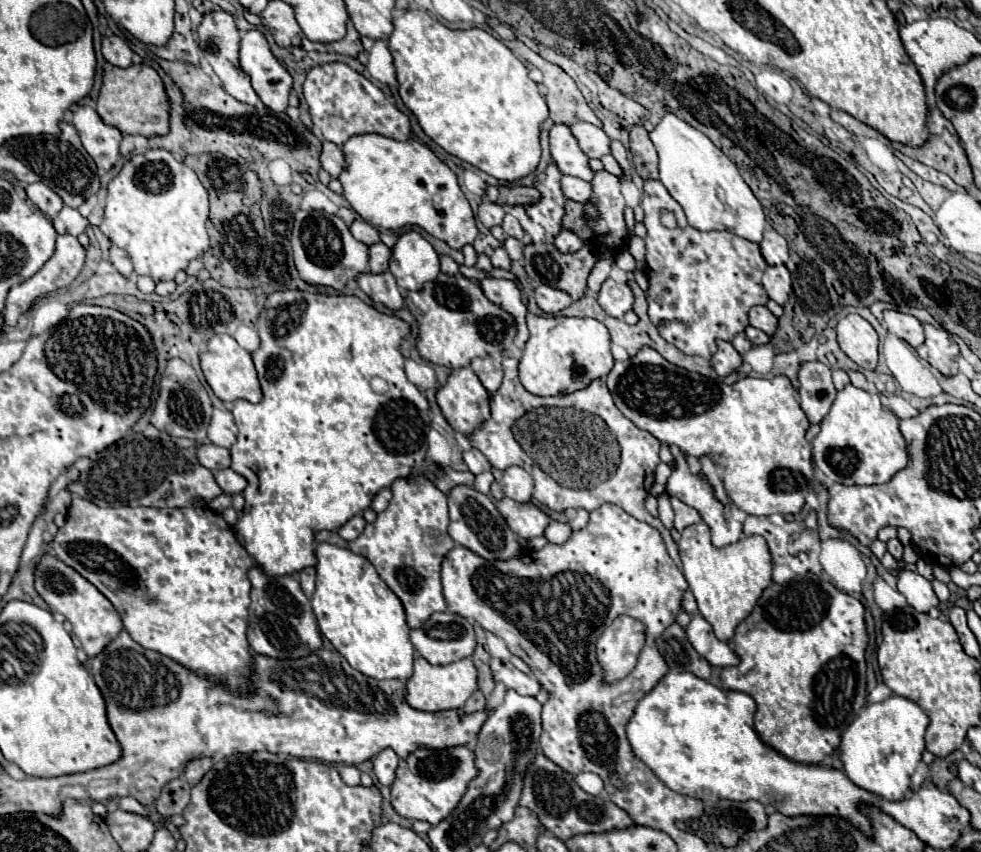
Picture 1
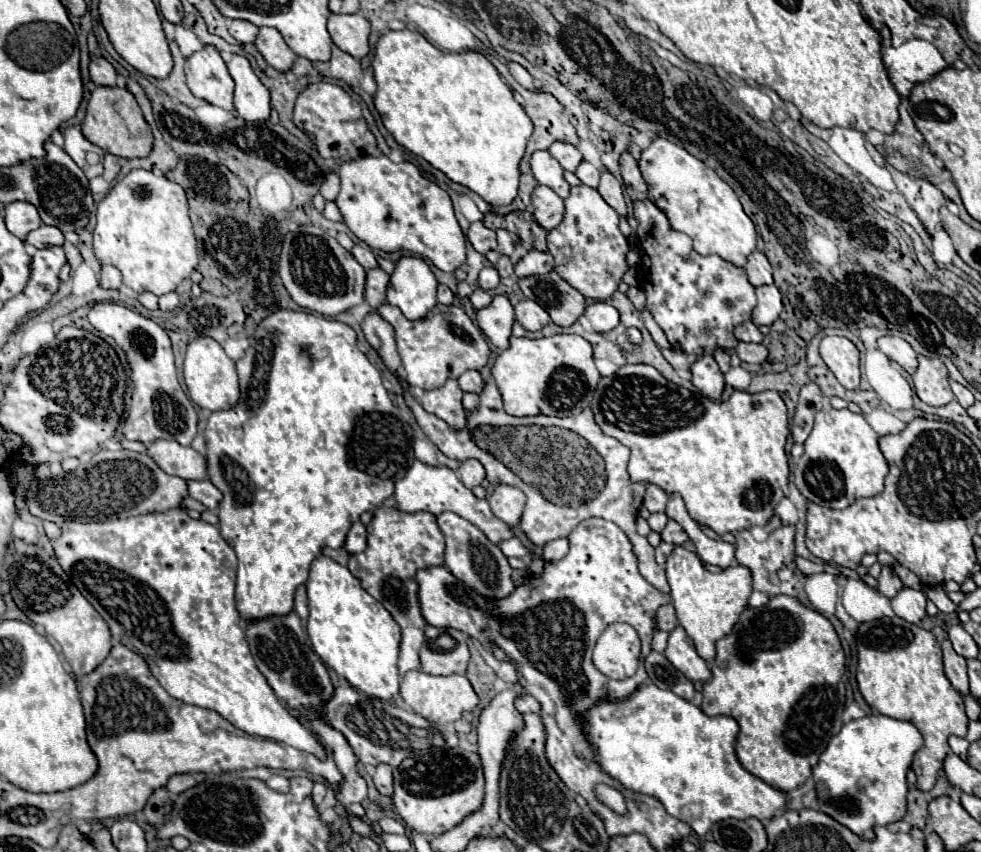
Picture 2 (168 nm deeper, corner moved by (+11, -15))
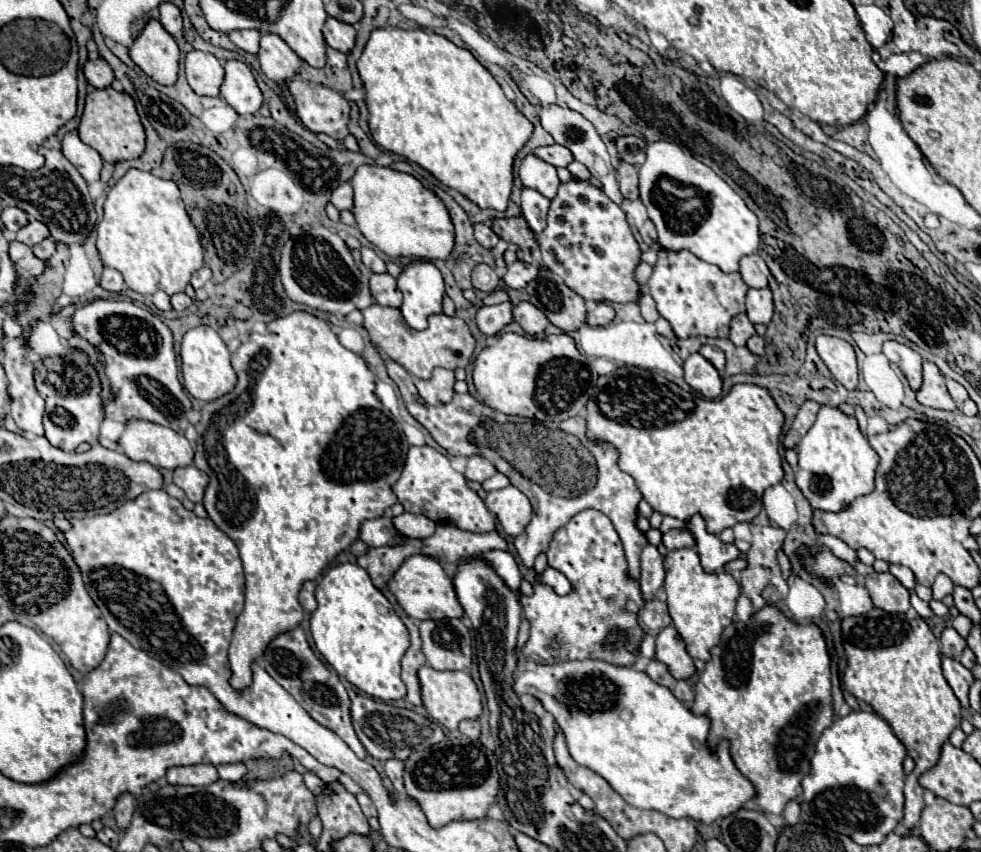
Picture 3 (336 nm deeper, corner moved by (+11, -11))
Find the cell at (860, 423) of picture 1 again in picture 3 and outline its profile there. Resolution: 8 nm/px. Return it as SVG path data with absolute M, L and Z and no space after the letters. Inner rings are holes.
M821 406L815 424L801 438L795 450L799 456L795 480L799 490L815 510L841 512L843 508L849 508L851 500L875 488L873 476L879 464L879 456L867 444L867 438L859 432L857 420L849 418L837 408Z

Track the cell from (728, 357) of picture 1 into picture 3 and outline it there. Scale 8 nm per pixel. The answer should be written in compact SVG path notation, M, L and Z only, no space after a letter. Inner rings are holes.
M691 354L685 364L685 382L705 398L717 398L721 394L721 376L711 362L701 354Z

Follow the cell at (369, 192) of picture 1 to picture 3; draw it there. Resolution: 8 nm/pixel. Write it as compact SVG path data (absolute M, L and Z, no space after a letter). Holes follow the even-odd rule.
M359 166L351 186L355 190L353 216L361 234L391 258L447 260L453 246L453 224L445 204L419 180L383 166Z

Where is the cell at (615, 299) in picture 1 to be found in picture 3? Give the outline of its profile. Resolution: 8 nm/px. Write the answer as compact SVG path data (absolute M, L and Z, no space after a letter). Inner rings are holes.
M599 302L599 306L587 314L587 324L591 326L605 326L615 318L615 310L607 302Z

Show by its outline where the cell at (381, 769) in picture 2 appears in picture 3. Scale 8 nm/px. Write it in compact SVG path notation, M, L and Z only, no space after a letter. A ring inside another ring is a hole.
M387 760L385 762L385 774L393 782L395 790L399 794L403 794L405 792L405 788L403 788L403 762L401 760Z

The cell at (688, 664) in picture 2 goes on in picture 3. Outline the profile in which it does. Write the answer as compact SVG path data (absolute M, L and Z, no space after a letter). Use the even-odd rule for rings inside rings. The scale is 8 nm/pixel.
M675 626L663 628L655 638L655 660L663 662L671 676L675 678L689 678L695 674L693 658L685 650L685 642L679 638Z

